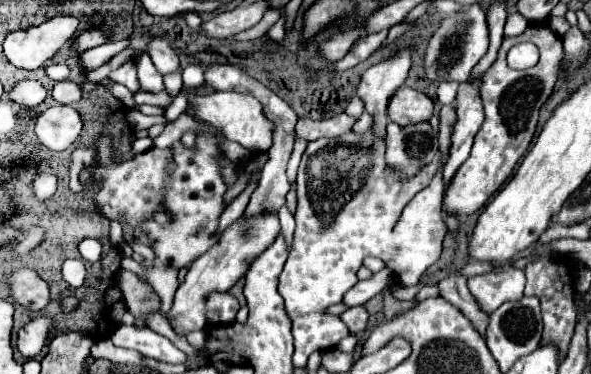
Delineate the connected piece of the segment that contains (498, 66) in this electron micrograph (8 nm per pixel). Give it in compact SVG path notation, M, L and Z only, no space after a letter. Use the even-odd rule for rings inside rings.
M531 23L521 35L503 39L499 57L493 63L491 71L487 71L487 79L483 79L483 87L481 87L485 121L475 135L475 143L473 143L467 163L463 163L463 167L459 167L459 175L455 175L455 179L451 181L451 187L447 187L447 191L445 191L443 203L449 213L455 213L455 215L475 213L477 209L481 209L487 203L487 199L511 175L515 163L521 159L521 155L527 151L527 147L533 139L539 109L553 91L561 57L563 57L561 37L555 31L551 31L551 27L545 23L541 23L541 25ZM521 41L531 41L541 51L539 63L527 71L515 71L505 61L507 51Z

